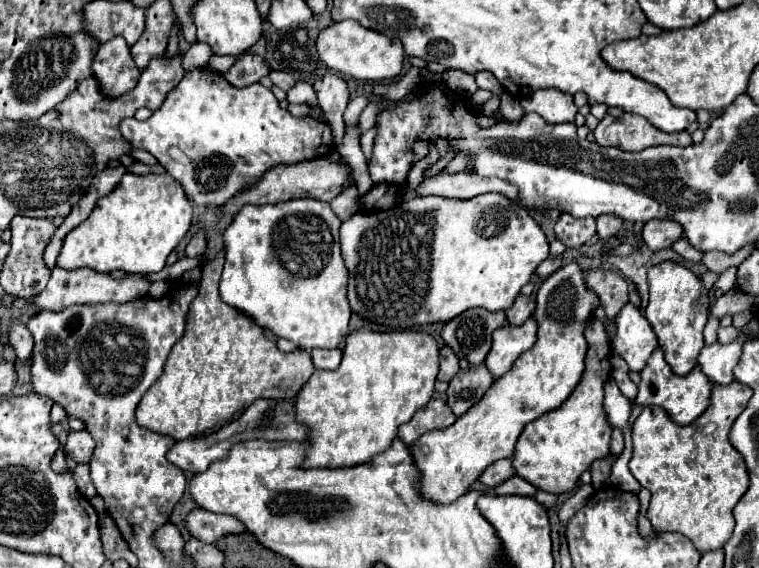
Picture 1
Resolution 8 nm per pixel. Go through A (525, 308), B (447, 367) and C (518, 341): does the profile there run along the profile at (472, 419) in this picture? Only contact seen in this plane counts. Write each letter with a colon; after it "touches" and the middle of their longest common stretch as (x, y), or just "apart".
A: touches (534, 307)
B: apart
C: touches (524, 351)

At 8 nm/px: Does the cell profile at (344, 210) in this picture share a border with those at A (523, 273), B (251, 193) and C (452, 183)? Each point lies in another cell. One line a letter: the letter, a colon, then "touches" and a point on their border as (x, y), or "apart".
A: touches (351, 216)
B: touches (340, 191)
C: apart

